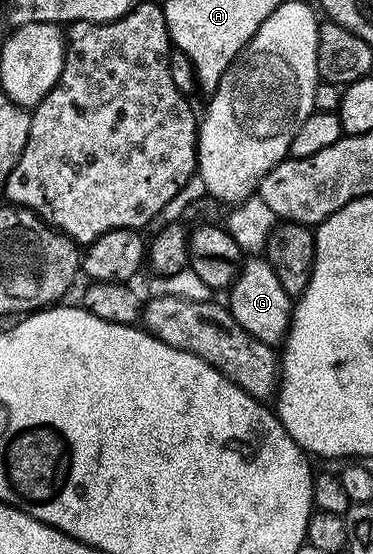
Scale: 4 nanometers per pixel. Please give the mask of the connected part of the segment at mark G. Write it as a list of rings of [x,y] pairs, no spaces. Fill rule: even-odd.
[[[264,256],[245,257],[240,275],[227,291],[226,297],[228,311],[234,316],[234,320],[238,320],[238,324],[242,324],[242,328],[246,328],[246,332],[250,332],[250,336],[273,348],[279,347],[287,338],[294,298],[282,288],[277,273]]]

